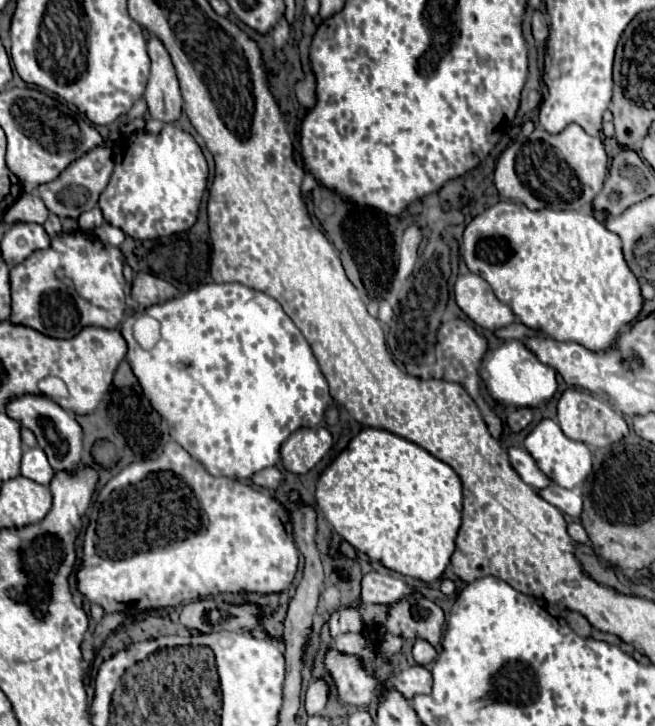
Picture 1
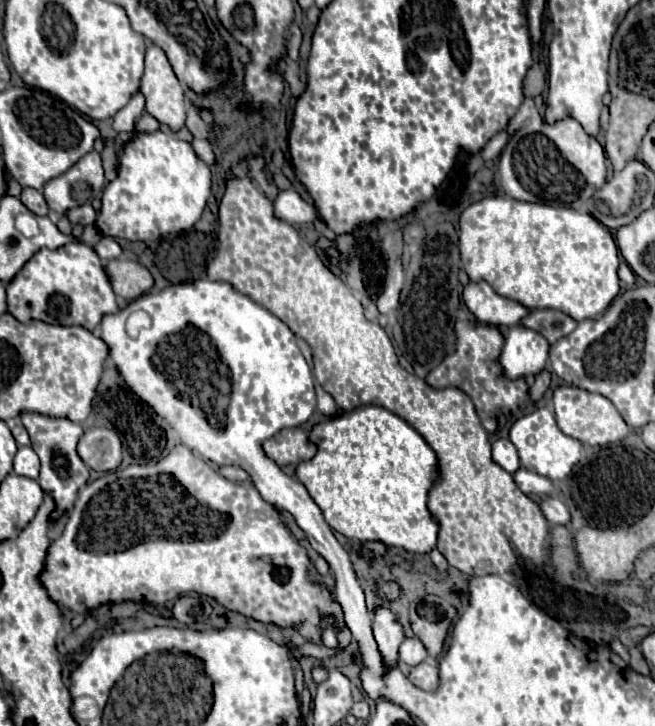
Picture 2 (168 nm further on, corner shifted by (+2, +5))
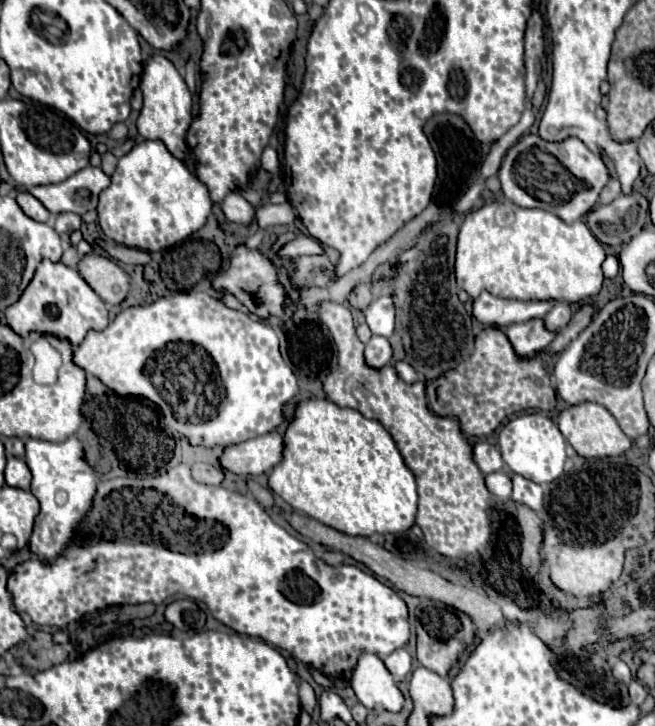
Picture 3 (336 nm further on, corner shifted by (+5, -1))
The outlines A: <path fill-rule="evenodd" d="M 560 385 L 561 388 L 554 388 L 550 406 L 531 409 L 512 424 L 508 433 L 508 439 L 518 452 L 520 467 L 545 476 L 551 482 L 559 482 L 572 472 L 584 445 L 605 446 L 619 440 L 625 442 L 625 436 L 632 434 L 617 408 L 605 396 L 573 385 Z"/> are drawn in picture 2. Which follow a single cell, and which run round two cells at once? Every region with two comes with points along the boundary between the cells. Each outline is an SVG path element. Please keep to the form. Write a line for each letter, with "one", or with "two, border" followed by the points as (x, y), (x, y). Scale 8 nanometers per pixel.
A: two, border (550, 405), (558, 427), (565, 433), (575, 437), (583, 445)

